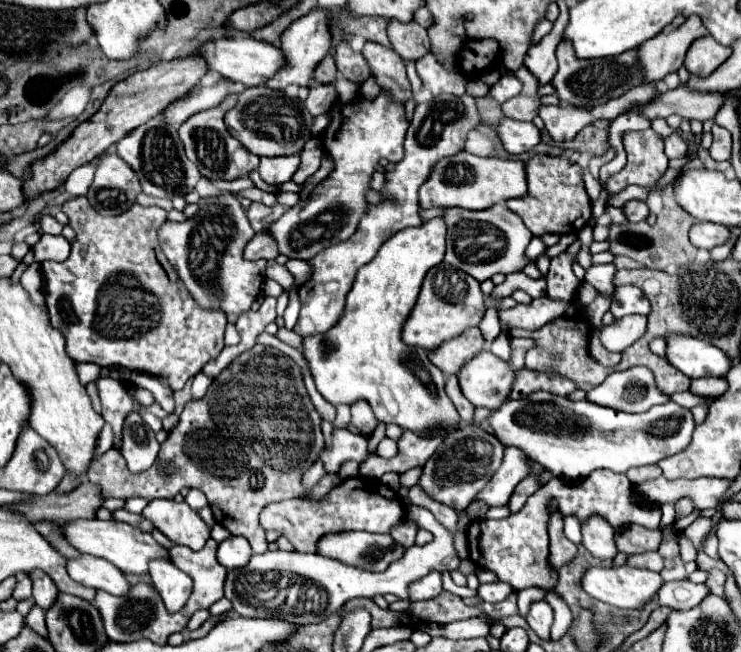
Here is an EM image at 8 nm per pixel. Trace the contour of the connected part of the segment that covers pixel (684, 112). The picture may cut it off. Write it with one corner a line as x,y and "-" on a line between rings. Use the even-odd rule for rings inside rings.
678,87
674,91
666,91
658,97
658,103
650,103
650,107
642,107
640,113
646,113
648,119
654,117
670,117
680,115
684,119
698,119
700,123
714,119
718,109
724,103
724,93
700,93
688,87

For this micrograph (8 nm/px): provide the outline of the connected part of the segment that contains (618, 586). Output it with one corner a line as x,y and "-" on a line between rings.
594,565
584,571
580,585
590,597
594,597
602,603
608,603
608,605
614,605
620,609
638,609
638,607
646,605
658,593
658,589
662,587
662,577
660,577
660,573
654,573
648,569
636,569
630,565
620,565
620,567

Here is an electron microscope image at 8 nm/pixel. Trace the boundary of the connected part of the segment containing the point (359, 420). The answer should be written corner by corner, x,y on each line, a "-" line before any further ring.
358,403
358,405
352,405
352,425
360,431
360,435
364,437
372,437
378,421
374,419
374,413
370,411
370,405
368,403

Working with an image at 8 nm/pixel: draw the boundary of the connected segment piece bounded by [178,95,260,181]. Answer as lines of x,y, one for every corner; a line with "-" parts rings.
228,95
218,107
192,115
178,129
178,135
180,135
180,139
182,139
184,147
186,147
186,157
190,161
192,159
196,161
196,167
200,169
202,177
206,177
206,179
234,181
234,179
240,179
240,177
248,175
250,171
258,169
260,159
256,155
250,155
246,149
242,149
240,143
228,133
228,129
224,125
224,113
234,107
236,99
238,99
238,95

